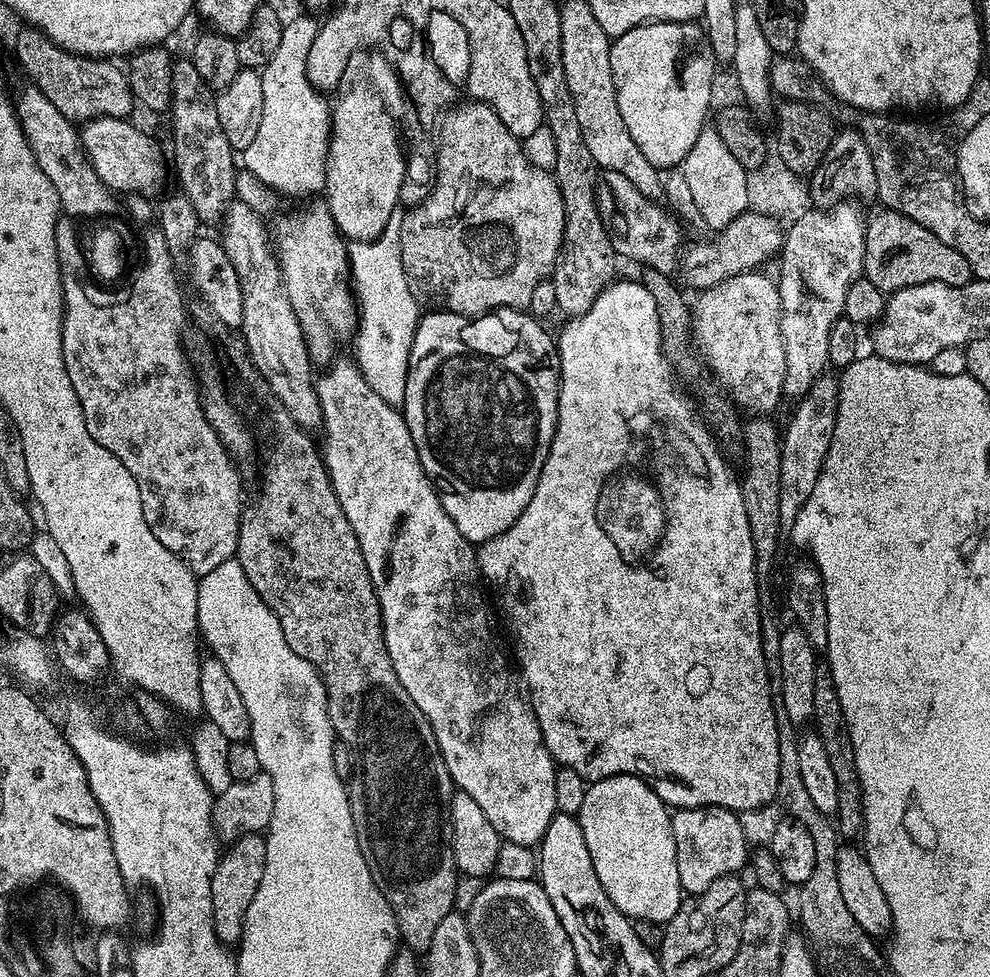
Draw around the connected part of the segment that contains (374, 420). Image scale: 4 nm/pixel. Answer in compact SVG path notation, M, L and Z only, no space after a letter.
M338 360L331 365L333 368L325 376L317 375L315 377L318 402L322 406L322 433L324 432L322 455L324 466L328 469L332 489L342 506L342 514L346 514L346 522L350 522L350 526L358 538L358 546L362 550L366 570L376 588L376 597L380 599L380 621L384 627L384 641L386 642L386 650L390 654L390 662L394 666L394 674L398 674L398 682L402 682L402 686L406 686L406 694L410 694L410 698L414 698L414 706L418 706L418 710L422 710L422 714L426 714L426 722L430 722L434 738L438 742L438 750L446 762L446 770L450 774L453 785L459 791L470 794L470 798L474 798L474 802L478 802L482 814L486 814L490 826L494 826L501 841L532 848L539 845L550 826L550 822L557 814L555 776L558 765L553 760L550 750L546 750L542 730L538 726L536 716L532 713L525 693L522 691L521 681L518 679L513 665L512 668L508 665L503 650L496 645L496 636L492 633L491 622L488 621L488 608L484 605L484 592L480 589L482 577L480 565L476 562L477 549L462 535L458 526L454 526L454 518L450 518L450 514L446 514L440 501L440 495L436 493L436 488L432 485L432 480L426 474L426 470L422 470L422 462L418 458L414 438L410 438L410 430L404 421L403 411L399 407L387 404L382 398L378 398L378 394L374 394L374 390L370 390L366 378L360 373L360 369L355 363L349 362L347 364L344 360Z

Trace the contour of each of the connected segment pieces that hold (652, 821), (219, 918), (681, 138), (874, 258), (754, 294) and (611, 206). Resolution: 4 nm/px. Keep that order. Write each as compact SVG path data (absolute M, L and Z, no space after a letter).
M618 774L591 781L578 819L582 826L582 838L586 838L586 850L590 850L590 862L594 862L594 874L598 874L602 890L606 890L610 902L618 906L622 915L631 921L646 919L665 925L670 918L674 918L674 914L678 914L682 889L678 882L678 858L674 850L670 809L645 780Z
M260 834L240 836L231 841L223 849L222 855L217 859L214 878L210 882L210 894L212 895L212 921L216 937L225 946L236 946L240 943L242 926L246 916L246 906L250 904L250 898L254 896L254 890L258 888L258 882L263 878L262 866L266 862L266 842Z
M699 23L643 24L609 43L610 70L614 74L614 90L618 110L630 130L630 138L638 150L657 170L683 165L686 154L698 142L698 134L706 127L708 107L712 104L712 83L716 80L718 61L708 41L708 35Z
M883 206L877 207L877 209L873 216L867 217L864 225L864 271L862 276L863 279L874 282L874 286L878 286L880 292L891 294L906 286L918 286L930 282L942 282L946 286L962 286L969 284L974 279L970 264L966 262L966 258L962 258L962 254L958 254L958 250L954 250L952 246L946 246L944 242L934 238L934 234L930 234L922 226L918 226L918 222L906 218L900 212Z
M753 270L743 272L737 276L726 278L726 282L718 282L718 286L710 286L699 293L695 301L691 301L692 310L692 339L698 349L699 355L708 366L708 371L724 385L724 388L732 397L732 403L739 406L748 414L772 414L772 411L779 406L784 396L784 379L786 378L786 348L782 346L782 330L780 329L780 290L775 279L763 276L763 271Z
M601 171L596 178L596 205L617 257L624 259L625 256L626 259L633 260L636 266L662 270L669 274L675 273L675 268L677 271L682 260L680 228L676 225L675 218L663 208L663 203L646 199L628 179L622 178L622 174Z

